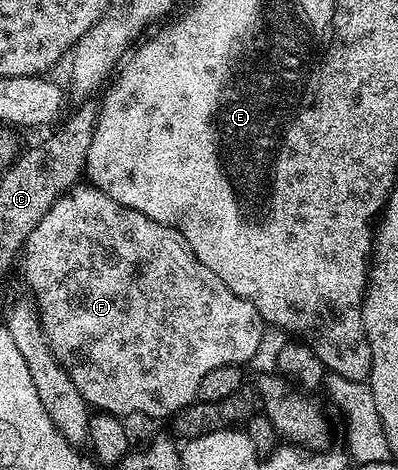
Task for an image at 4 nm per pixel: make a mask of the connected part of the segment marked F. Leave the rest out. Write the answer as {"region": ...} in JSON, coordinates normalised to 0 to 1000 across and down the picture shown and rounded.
{"region":[[[191,391],[176,404],[158,406],[153,419],[123,443],[123,451],[103,460],[93,485],[83,485],[83,494],[58,519],[53,566],[55,557],[58,591],[88,632],[83,651],[133,757],[173,796],[173,809],[188,815],[219,862],[264,881],[322,885],[319,881],[339,879],[362,881],[369,889],[427,891],[492,853],[495,817],[505,800],[515,800],[515,791],[535,791],[535,783],[558,779],[611,779],[628,772],[666,700],[661,674],[651,670],[646,655],[636,655],[626,638],[606,638],[606,630],[575,621],[575,613],[555,604],[553,591],[525,579],[525,570],[515,570],[515,562],[505,562],[495,545],[485,545],[455,494],[415,477],[394,477],[394,468],[374,468],[354,460],[354,451],[314,434],[294,434],[294,426],[264,417],[226,391]]]}

